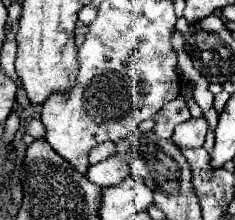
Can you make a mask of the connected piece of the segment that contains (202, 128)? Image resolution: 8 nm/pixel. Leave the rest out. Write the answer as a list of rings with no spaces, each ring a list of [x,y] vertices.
[[[204,116],[190,118],[176,126],[172,142],[180,148],[200,148],[204,144],[206,132],[208,132],[208,122]]]

